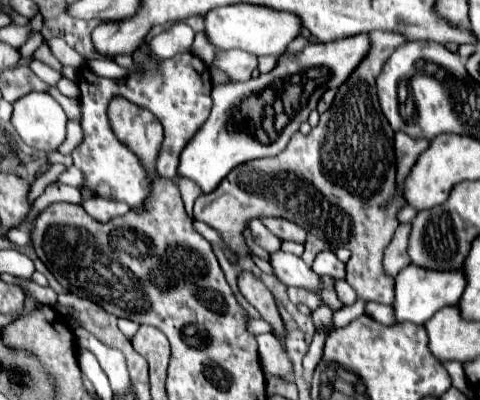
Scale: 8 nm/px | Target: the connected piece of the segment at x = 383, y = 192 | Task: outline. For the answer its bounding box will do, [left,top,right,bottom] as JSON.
[193,32,405,304]

